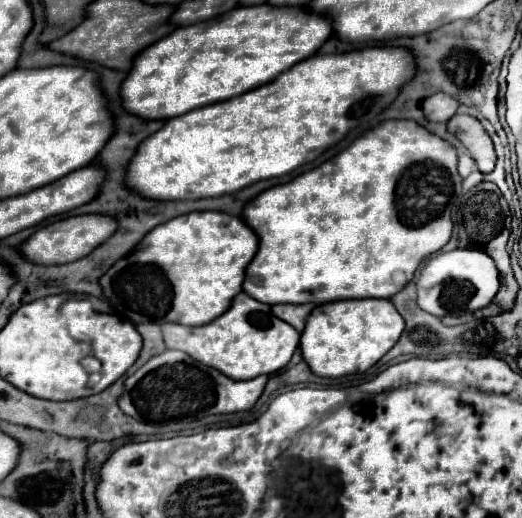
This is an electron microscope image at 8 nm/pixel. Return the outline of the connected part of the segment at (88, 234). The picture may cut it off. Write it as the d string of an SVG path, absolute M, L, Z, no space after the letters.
M91 213L91 215L75 215L75 217L67 217L61 221L55 221L43 229L39 229L37 233L33 233L23 245L21 251L27 259L39 263L39 265L59 265L59 263L71 263L77 261L85 255L89 255L95 247L99 247L101 243L105 243L113 233L117 231L117 221L109 215L99 215L99 213Z

